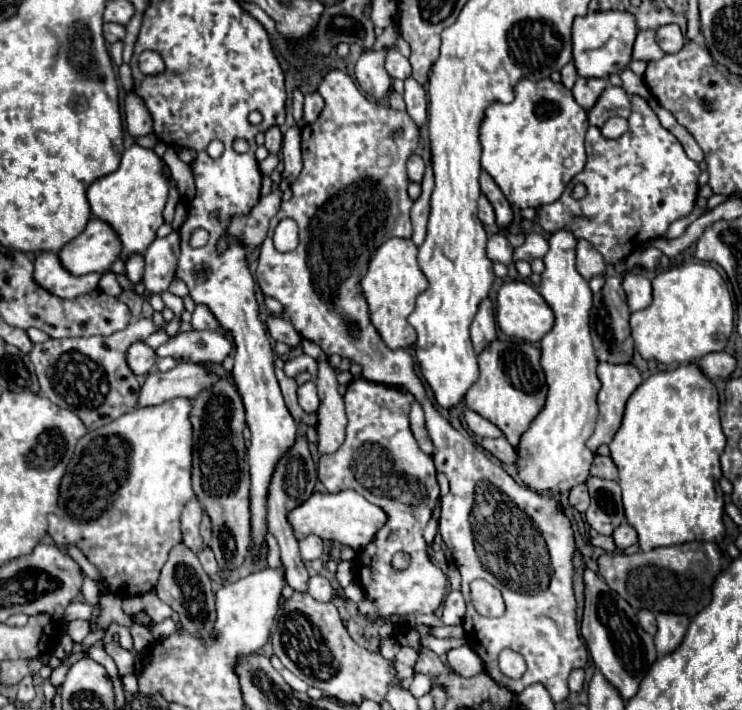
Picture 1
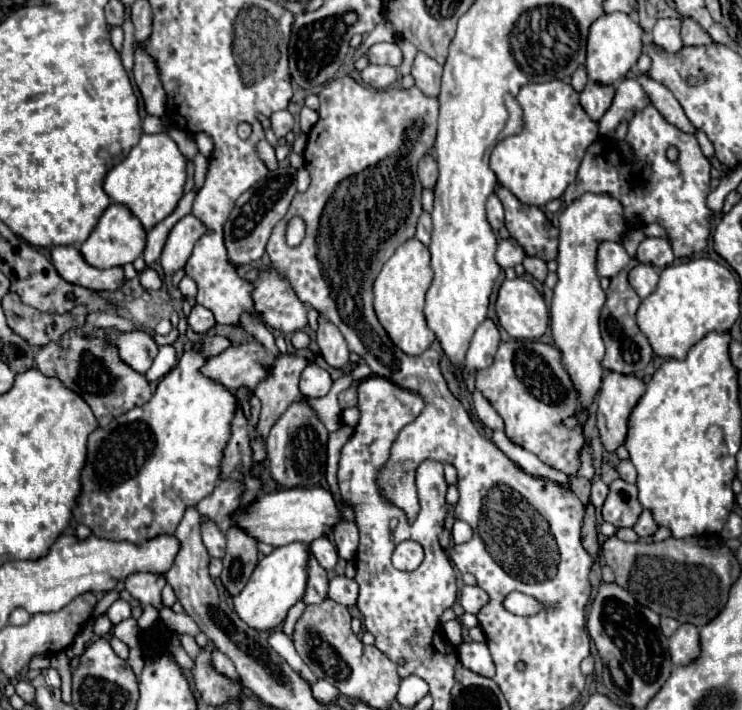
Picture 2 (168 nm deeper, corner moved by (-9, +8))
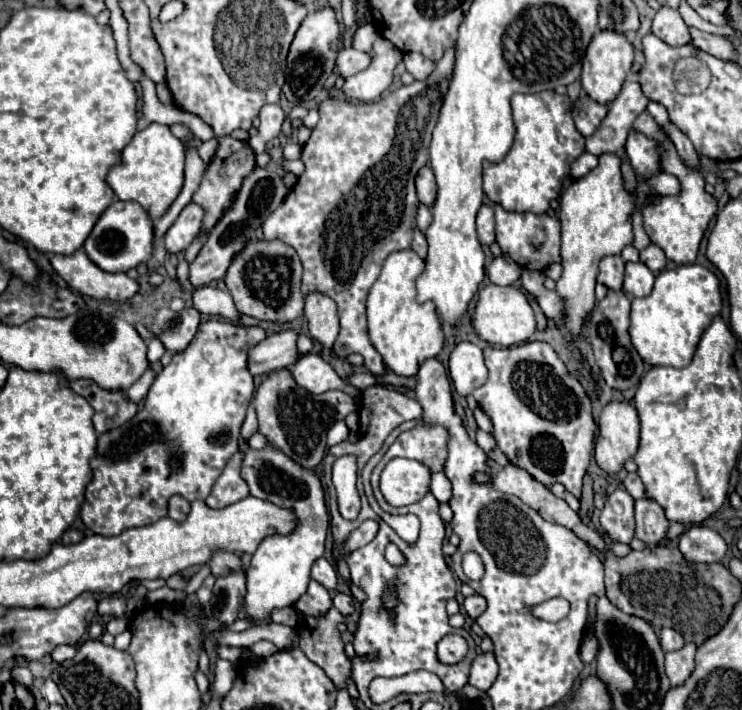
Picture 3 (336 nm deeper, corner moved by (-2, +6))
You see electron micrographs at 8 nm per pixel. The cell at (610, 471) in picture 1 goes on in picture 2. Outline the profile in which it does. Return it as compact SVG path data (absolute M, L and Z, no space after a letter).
M621 460L617 472L619 472L619 476L621 476L625 482L635 484L635 480L637 480L637 470L635 470L635 466L633 466L629 460Z

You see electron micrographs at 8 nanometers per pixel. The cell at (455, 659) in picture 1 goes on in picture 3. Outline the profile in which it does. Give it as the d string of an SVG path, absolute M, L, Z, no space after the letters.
M482 652L478 654L472 664L470 664L470 678L468 682L480 690L488 690L492 682L498 676L498 664L492 652Z

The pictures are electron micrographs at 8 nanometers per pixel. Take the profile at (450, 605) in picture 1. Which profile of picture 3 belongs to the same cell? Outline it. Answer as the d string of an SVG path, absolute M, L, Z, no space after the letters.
M472 594L472 596L464 598L464 610L472 620L476 620L486 610L486 598L480 594Z

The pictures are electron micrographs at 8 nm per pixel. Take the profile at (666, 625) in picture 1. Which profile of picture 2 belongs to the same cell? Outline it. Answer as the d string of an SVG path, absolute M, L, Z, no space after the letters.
M683 624L669 638L669 652L675 666L687 666L699 658L699 630L693 624Z

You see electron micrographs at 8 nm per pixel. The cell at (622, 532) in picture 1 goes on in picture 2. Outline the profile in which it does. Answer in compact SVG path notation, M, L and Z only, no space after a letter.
M643 510L643 514L639 516L639 520L637 520L637 524L635 524L633 530L635 530L641 538L649 538L649 536L655 534L657 528L659 528L659 526L657 526L651 510Z

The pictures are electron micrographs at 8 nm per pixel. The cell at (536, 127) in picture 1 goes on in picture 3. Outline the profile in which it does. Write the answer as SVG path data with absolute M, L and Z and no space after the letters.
M554 90L512 96L512 112L514 112L514 124L516 124L514 144L510 152L504 156L504 160L496 164L484 162L484 192L492 202L498 202L506 210L514 210L514 212L544 214L550 206L550 200L560 196L562 186L568 180L572 162L584 152L584 136L576 130L570 108L572 108L570 98Z

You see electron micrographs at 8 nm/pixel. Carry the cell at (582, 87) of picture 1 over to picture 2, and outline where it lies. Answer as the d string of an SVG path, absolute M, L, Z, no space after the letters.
M587 82L585 90L581 92L581 106L583 110L587 112L587 116L593 120L593 122L599 122L601 116L609 110L611 102L613 102L613 96L615 96L615 88L613 86L601 86L601 84L595 84L595 82Z

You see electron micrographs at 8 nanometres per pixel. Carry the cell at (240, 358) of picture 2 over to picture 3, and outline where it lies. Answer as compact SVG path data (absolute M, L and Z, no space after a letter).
M286 330L268 336L264 342L258 342L256 346L250 346L248 372L252 376L258 376L258 374L270 374L278 368L292 366L298 358L296 338L298 338L296 332Z

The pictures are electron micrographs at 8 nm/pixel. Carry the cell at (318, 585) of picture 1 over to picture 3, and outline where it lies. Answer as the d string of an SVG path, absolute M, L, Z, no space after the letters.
M336 592L334 598L332 598L334 606L346 616L346 614L352 614L354 612L354 600L350 594L342 594L342 592Z

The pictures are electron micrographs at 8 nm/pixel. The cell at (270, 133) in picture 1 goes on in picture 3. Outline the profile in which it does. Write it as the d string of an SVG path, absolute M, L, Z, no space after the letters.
M268 104L260 110L260 126L258 126L258 136L250 138L250 146L254 152L262 152L264 144L272 138L276 138L282 130L282 122L286 120L282 108L278 104Z

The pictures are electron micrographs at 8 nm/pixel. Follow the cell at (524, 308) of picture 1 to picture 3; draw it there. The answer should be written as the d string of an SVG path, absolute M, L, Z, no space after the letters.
M488 284L478 294L478 304L476 304L476 314L474 314L474 328L476 328L478 336L486 342L500 344L500 346L520 344L520 342L526 342L536 332L534 310L530 308L528 298L524 296L522 290L518 290L514 286Z

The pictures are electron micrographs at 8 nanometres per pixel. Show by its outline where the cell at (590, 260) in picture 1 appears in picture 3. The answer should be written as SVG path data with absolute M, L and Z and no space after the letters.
M618 254L604 256L598 266L598 282L604 284L606 288L620 290L622 278L624 278L624 260Z

